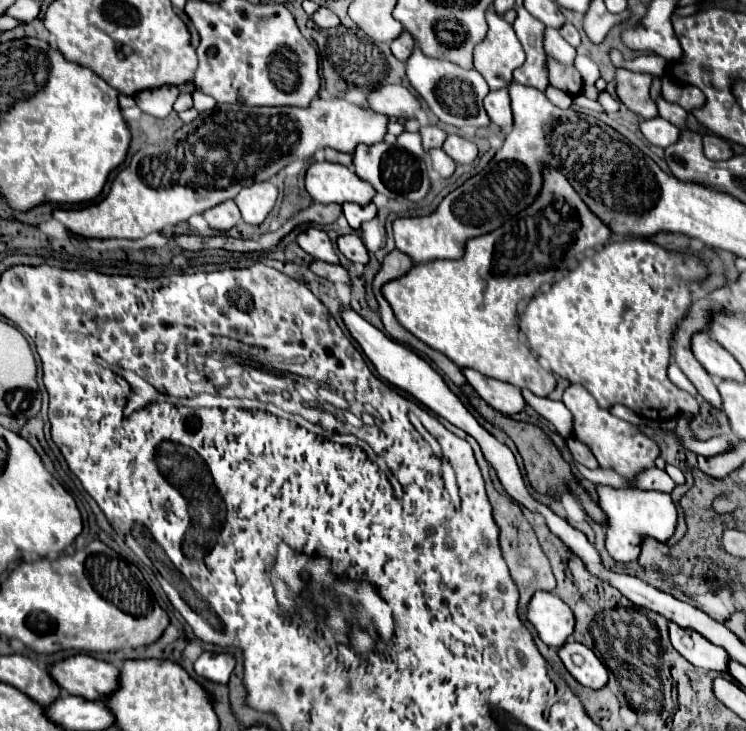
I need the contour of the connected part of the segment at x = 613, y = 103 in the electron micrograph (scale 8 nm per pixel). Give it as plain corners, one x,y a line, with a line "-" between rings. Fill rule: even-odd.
607,91
600,92
598,101
603,105
606,112
615,112
620,107
620,102
612,97

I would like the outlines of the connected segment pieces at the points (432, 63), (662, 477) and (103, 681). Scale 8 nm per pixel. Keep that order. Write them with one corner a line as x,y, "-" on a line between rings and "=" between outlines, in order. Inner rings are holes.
414,47
412,57
406,61
408,65
408,79
412,87
420,93
420,97
428,103
432,113
442,121
450,123
454,127
488,127
490,119
484,111
484,97
488,95
488,85
484,83
484,77
476,69
462,69
454,63
442,61
442,59
430,59
424,53
420,53
418,47
=
658,467
642,471
638,477
640,481
636,481
636,489
656,489
662,493
672,493
672,489
676,487
676,483
668,477
668,473
=
72,655
52,665
50,675
70,695
106,701
118,689
120,669
90,655

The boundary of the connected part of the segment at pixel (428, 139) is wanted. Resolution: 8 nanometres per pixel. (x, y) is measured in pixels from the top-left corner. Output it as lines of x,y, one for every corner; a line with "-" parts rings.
426,125
426,127
420,127
420,137
422,137
422,147
428,153
430,149
442,147
442,143
446,139
446,133
442,129
438,129
438,127

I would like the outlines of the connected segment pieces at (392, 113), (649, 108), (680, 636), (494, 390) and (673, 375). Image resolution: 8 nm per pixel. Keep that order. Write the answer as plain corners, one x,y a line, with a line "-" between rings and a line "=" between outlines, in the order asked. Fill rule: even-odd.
382,85
380,89
370,91
366,99
376,113
398,119
414,119
414,113
420,109
418,97
402,85
=
616,69
616,93
618,99
634,111
638,117
654,119
658,117
656,103
650,99
652,75
648,73
630,73
624,69
=
668,623
668,627
670,627
670,641
674,649
684,659
688,659
694,667
728,673
730,655
724,649
712,645
708,639
704,639
700,633
692,629
682,629
676,623
=
460,369
462,375
466,377
466,381
476,389
476,393
494,409
498,409
504,415
514,415
520,413
524,409
524,399
518,387
498,381
498,379
490,379
474,369
=
672,361
670,363
670,369
668,369
668,377
670,377
670,381
676,385
676,387
680,387
680,389
684,389
684,391
688,391
688,393
692,393
694,397
698,395
698,391
696,391
696,387
690,383
690,379
680,371
680,367

